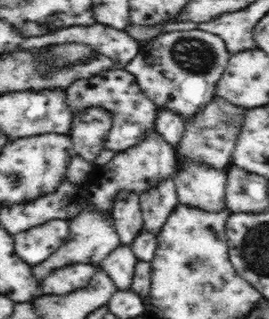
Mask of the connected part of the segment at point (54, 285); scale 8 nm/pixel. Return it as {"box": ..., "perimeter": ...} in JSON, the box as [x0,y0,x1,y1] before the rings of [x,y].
{"box":[40,263,98,295],"perimeter":[[[74,263],[66,268],[56,268],[54,272],[46,274],[44,282],[40,282],[44,295],[68,294],[88,286],[90,279],[96,272],[98,265],[90,263]]]}

